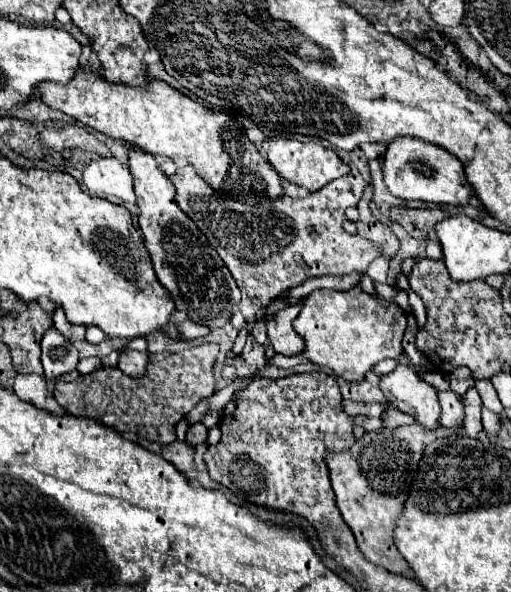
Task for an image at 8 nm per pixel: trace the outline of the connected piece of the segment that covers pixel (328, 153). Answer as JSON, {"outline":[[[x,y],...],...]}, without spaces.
{"outline":[[[274,137],[274,139],[264,141],[262,147],[264,147],[268,163],[276,169],[276,173],[282,179],[292,181],[296,185],[302,185],[308,191],[318,191],[326,183],[330,183],[330,181],[334,181],[334,179],[338,179],[350,171],[350,167],[346,163],[342,163],[342,159],[336,155],[336,151],[324,147],[322,143],[300,143],[296,139]]]}

